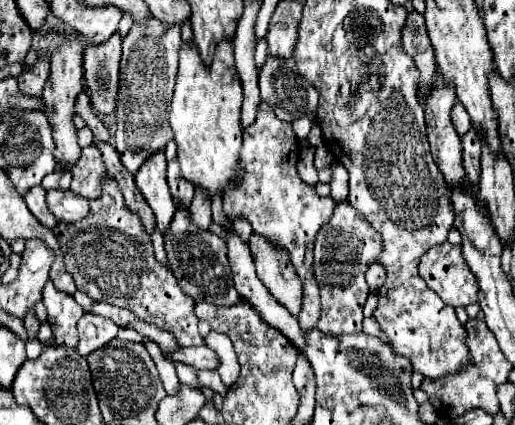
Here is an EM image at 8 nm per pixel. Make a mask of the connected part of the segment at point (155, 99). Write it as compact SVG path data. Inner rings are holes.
M151 16L147 18L147 26L139 26L139 22L135 22L129 34L123 38L115 144L121 162L129 172L135 172L149 154L165 148L165 144L173 138L171 126L167 126L167 114L177 76L179 46L179 26L171 26L171 30L167 30L163 22L155 22Z

